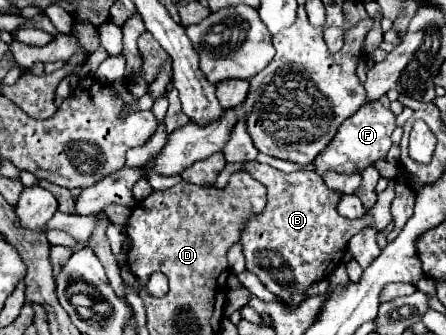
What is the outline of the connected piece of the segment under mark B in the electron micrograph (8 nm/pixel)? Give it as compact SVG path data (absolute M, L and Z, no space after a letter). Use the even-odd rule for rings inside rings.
M246 162L244 170L258 178L268 190L268 206L262 214L250 218L242 232L240 244L246 256L246 270L254 272L260 282L286 306L298 306L308 298L308 288L314 282L328 278L344 258L346 246L354 234L364 228L384 230L390 224L390 204L394 200L394 186L390 184L384 194L378 196L374 208L362 218L348 220L336 210L340 192L330 190L324 180L314 172L284 174L268 164Z

